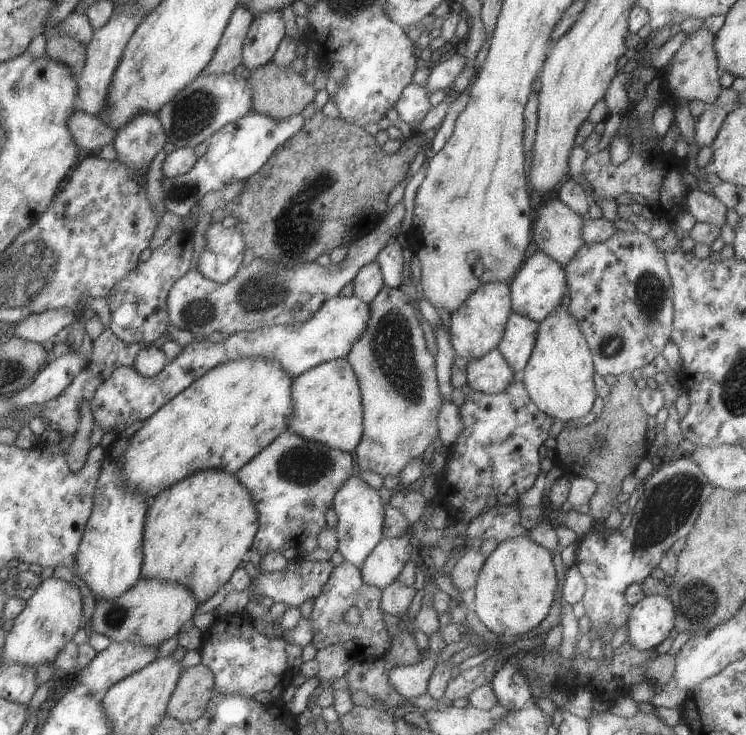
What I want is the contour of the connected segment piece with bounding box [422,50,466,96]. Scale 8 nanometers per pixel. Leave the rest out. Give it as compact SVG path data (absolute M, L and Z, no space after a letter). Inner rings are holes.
M458 51L447 60L431 64L431 72L425 83L422 84L426 91L431 94L435 90L447 90L457 75L465 68L465 57L462 51Z

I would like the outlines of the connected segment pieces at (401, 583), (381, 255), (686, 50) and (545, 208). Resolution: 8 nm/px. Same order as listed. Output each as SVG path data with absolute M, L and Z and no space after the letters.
M408 560L398 572L398 575L380 589L380 609L387 614L399 618L406 612L407 606L415 594L413 578L415 578L415 564Z
M389 239L375 255L373 261L379 267L383 284L389 288L400 288L403 278L403 254L401 245L396 240Z
M701 26L697 31L692 34L688 34L683 44L676 51L673 56L673 64L669 68L667 74L667 92L671 98L675 98L677 102L681 98L685 100L702 100L704 103L711 104L719 94L721 87L719 87L719 76L723 73L717 66L717 59L715 56L715 51L713 50L713 39L714 34L709 32L705 27Z
M554 196L541 199L533 222L533 241L539 250L564 267L572 259L573 253L585 243L581 238L582 217L575 214Z

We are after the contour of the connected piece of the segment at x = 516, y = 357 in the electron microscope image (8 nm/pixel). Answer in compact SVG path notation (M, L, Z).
M511 312L496 349L509 368L519 375L525 368L536 339L538 322Z

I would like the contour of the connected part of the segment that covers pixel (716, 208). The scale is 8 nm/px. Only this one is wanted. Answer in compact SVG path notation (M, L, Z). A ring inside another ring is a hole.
M701 187L687 192L684 206L697 223L707 222L720 228L725 222L726 206L717 197L704 193Z

